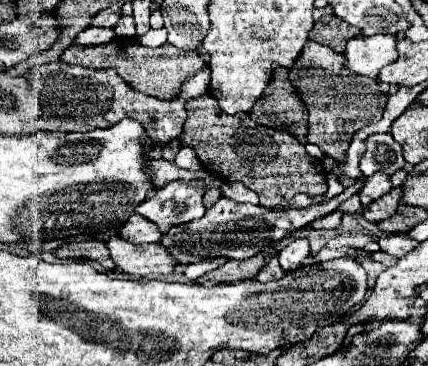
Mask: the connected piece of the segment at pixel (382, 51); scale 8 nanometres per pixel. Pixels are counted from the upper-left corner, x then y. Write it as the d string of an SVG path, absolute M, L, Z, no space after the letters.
M376 34L370 38L358 36L348 40L344 66L356 74L376 78L384 66L396 60L398 60L398 52L396 52L394 34Z

